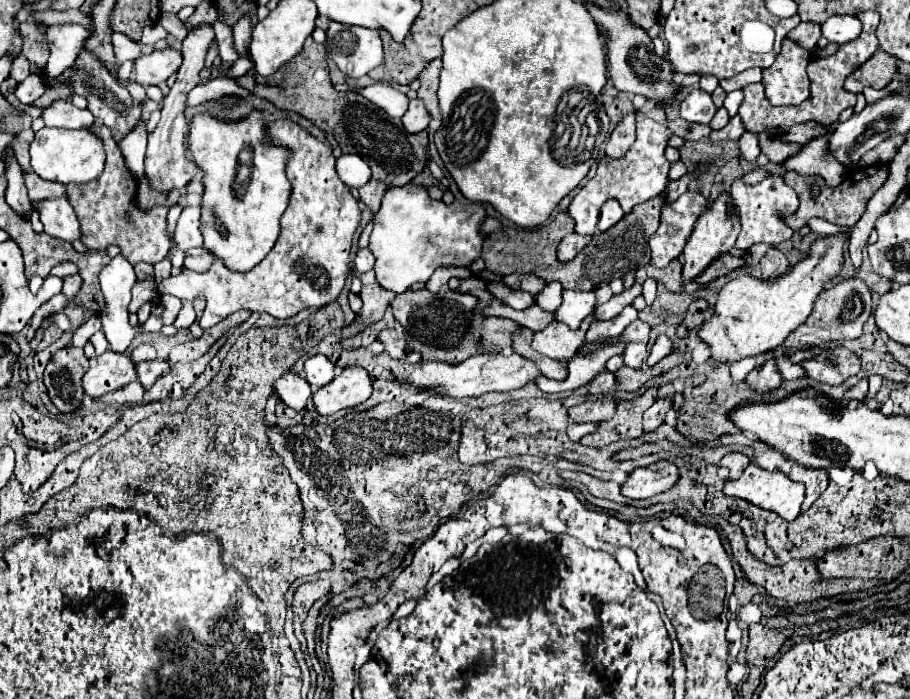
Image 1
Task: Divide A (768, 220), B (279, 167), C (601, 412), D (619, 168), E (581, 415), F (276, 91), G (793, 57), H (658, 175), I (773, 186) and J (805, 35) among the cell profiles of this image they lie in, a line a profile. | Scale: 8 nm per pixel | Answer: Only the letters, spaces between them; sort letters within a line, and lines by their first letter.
A I
B
C E
D H
F
G
J

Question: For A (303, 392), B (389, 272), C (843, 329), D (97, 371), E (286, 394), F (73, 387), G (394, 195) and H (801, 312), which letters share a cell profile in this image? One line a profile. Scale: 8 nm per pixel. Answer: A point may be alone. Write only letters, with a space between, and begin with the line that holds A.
A E
B G
C
D
F
H

